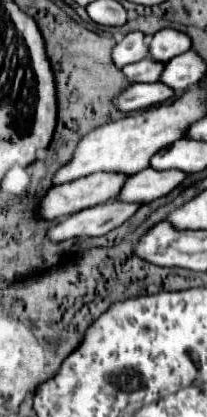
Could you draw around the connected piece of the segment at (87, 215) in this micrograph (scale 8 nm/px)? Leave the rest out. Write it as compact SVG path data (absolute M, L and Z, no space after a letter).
M105 202L81 210L77 214L53 220L53 226L49 228L49 238L59 242L67 238L103 236L127 222L139 210L139 206L139 202Z

